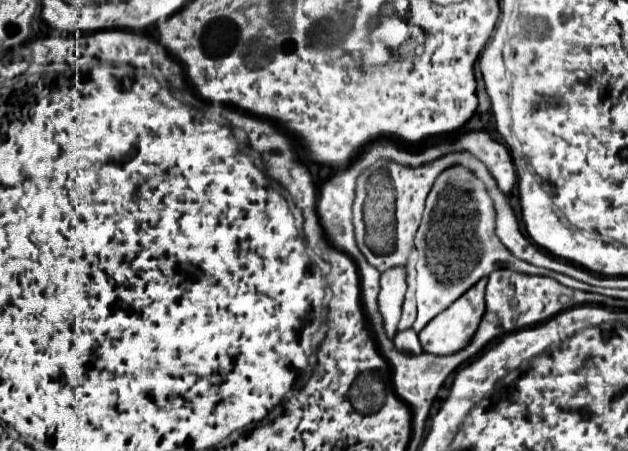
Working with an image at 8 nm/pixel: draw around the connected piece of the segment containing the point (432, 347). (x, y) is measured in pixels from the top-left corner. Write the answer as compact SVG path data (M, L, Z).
M487 278L479 280L479 284L475 284L475 288L467 292L467 296L461 296L459 300L455 300L455 304L447 308L447 312L435 316L435 320L431 320L431 324L427 324L427 328L419 332L419 342L421 342L423 352L437 354L437 356L445 356L445 354L451 356L455 352L461 352L471 342L481 322L481 316L485 312L485 282Z

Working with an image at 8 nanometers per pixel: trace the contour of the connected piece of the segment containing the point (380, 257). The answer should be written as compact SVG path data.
M455 152L455 154L449 154L449 156L443 156L443 158L437 158L435 162L429 162L425 166L419 166L419 168L409 168L409 166L401 166L401 164L395 164L395 162L389 162L387 164L387 172L391 172L391 184L395 184L395 220L397 220L397 226L395 226L395 252L391 254L375 254L371 252L365 244L363 244L363 234L361 230L357 228L357 246L359 250L363 252L363 256L367 258L367 262L375 268L379 268L379 272L385 272L389 268L395 268L395 266L403 266L405 268L405 274L407 274L407 284L415 280L415 262L417 262L417 252L415 252L415 244L413 244L413 236L419 228L419 222L421 222L421 214L423 214L423 206L425 206L425 198L435 182L435 178L439 176L439 172L455 166L455 164L463 164L465 168L471 168L471 172L475 172L475 176L485 184L491 176L485 168L473 168L467 164L467 152Z

